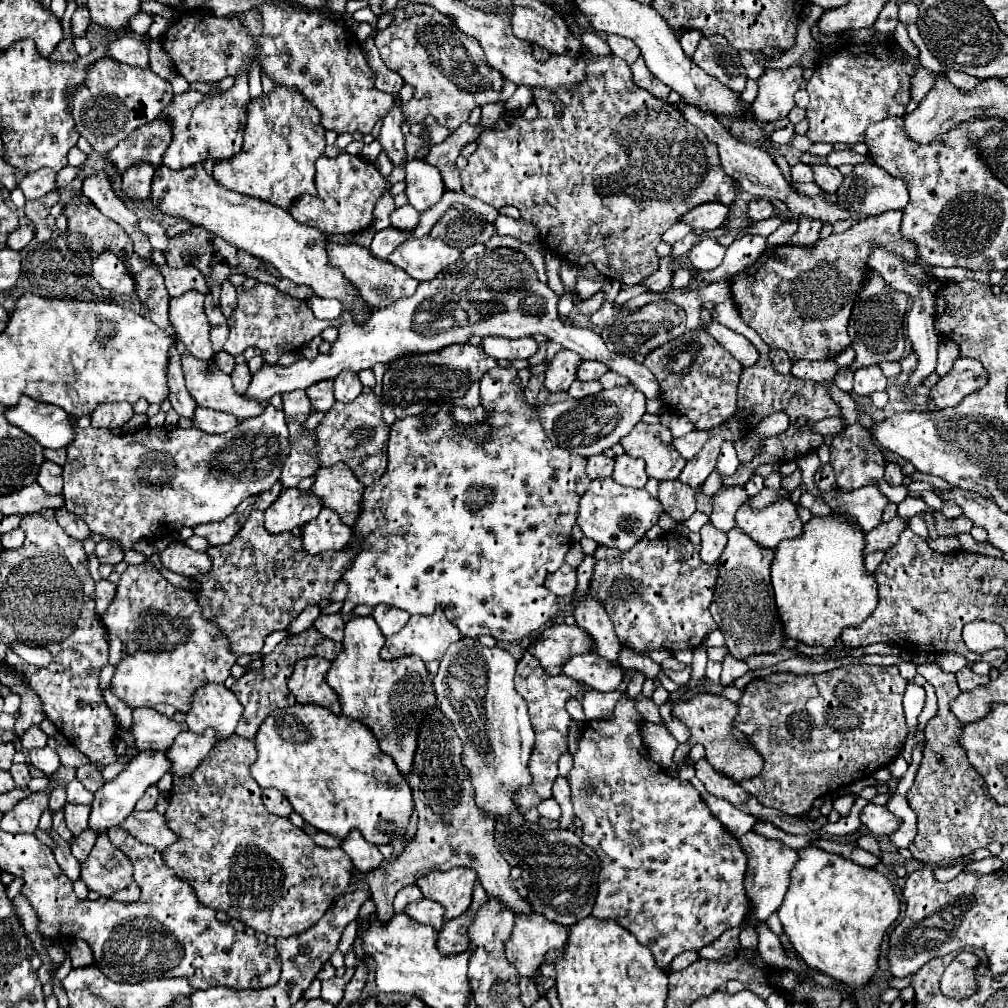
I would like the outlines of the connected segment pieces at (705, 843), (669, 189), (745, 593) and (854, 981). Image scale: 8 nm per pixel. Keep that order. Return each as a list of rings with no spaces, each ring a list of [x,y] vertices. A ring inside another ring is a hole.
[[[627,694],[621,696],[621,700],[617,702],[613,716],[609,720],[591,720],[587,722],[579,742],[577,742],[577,752],[573,756],[575,764],[567,776],[569,786],[571,786],[571,802],[575,808],[575,816],[583,822],[583,844],[589,844],[589,848],[597,854],[599,862],[601,862],[601,874],[599,874],[599,894],[597,894],[597,902],[593,908],[593,916],[601,918],[601,920],[615,920],[619,926],[627,928],[643,946],[647,946],[657,962],[659,968],[665,968],[667,964],[671,964],[671,960],[685,952],[685,950],[701,950],[703,946],[711,944],[713,940],[717,940],[725,930],[733,928],[733,926],[741,926],[745,920],[745,914],[751,908],[751,900],[745,892],[745,870],[747,870],[747,860],[745,854],[737,842],[737,838],[733,838],[723,826],[721,822],[709,812],[709,808],[705,806],[705,802],[701,800],[699,792],[685,780],[677,780],[671,778],[669,774],[665,774],[665,770],[655,764],[649,754],[647,748],[643,746],[643,738],[641,738],[641,726],[643,726],[643,718],[635,708],[635,700],[629,698]]]
[[[605,56],[595,62],[589,60],[587,72],[589,72],[589,80],[585,80],[585,84],[581,84],[581,88],[573,88],[573,92],[569,92],[569,88],[557,88],[557,92],[545,92],[545,88],[533,88],[535,106],[539,110],[539,116],[535,120],[527,122],[523,116],[513,116],[513,114],[505,112],[493,128],[485,130],[477,138],[479,146],[469,156],[469,164],[461,170],[461,186],[463,186],[465,194],[475,196],[475,198],[483,200],[485,204],[491,204],[497,210],[503,206],[515,206],[521,212],[523,220],[537,226],[541,244],[545,248],[549,248],[555,256],[559,256],[567,262],[573,262],[577,266],[585,266],[591,262],[605,278],[617,280],[621,284],[639,284],[645,276],[649,276],[651,272],[655,272],[659,268],[659,258],[655,256],[655,246],[661,242],[661,232],[671,228],[685,212],[689,212],[691,208],[695,208],[699,204],[721,202],[721,204],[729,206],[735,198],[735,182],[731,176],[727,176],[723,172],[719,158],[717,158],[717,146],[711,144],[699,128],[689,124],[677,108],[673,108],[665,100],[659,100],[659,98],[651,96],[649,92],[637,88],[631,78],[631,68],[629,68],[629,64],[625,64],[625,60],[621,60],[617,56]]]
[[[737,526],[731,528],[727,536],[729,542],[717,566],[719,578],[713,602],[709,606],[713,620],[725,634],[725,646],[735,658],[743,660],[751,654],[775,652],[785,640],[769,578],[769,568],[775,552],[769,548],[761,548],[757,542],[749,540],[749,536],[745,536],[745,532],[741,532]]]
[[[807,846],[799,850],[799,862],[791,870],[791,886],[779,906],[779,920],[791,946],[809,968],[855,992],[875,976],[883,936],[899,912],[901,902],[891,882],[875,868],[863,868],[837,854]]]

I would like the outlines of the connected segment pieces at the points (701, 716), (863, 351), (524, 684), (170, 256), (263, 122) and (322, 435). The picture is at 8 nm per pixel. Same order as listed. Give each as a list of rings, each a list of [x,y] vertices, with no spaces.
[[[697,692],[689,700],[683,700],[673,706],[673,718],[681,720],[689,728],[689,744],[703,744],[705,746],[705,758],[707,762],[719,772],[725,774],[727,778],[741,782],[745,778],[753,778],[761,772],[763,768],[763,758],[753,752],[745,736],[733,726],[733,718],[737,714],[737,704],[715,696],[715,694],[705,694]]]
[[[871,270],[867,276],[867,282],[863,284],[861,296],[857,298],[853,306],[853,314],[849,320],[849,334],[857,338],[851,344],[851,348],[855,350],[855,360],[847,368],[857,370],[871,364],[879,364],[883,360],[899,362],[905,352],[905,340],[903,340],[905,312],[907,312],[907,296],[897,290],[891,290],[885,284],[885,280],[875,270]]]
[[[527,648],[523,650],[523,658],[517,664],[515,688],[527,702],[531,724],[535,730],[535,750],[533,750],[533,756],[529,762],[529,770],[533,774],[533,784],[525,786],[523,790],[517,792],[517,804],[521,806],[521,810],[531,810],[531,808],[537,808],[543,800],[553,796],[551,786],[559,774],[557,760],[563,752],[567,752],[567,732],[569,732],[569,722],[571,722],[571,716],[565,710],[565,702],[569,698],[583,694],[583,688],[581,688],[581,682],[577,682],[565,674],[547,676],[543,672],[541,664],[527,652]]]
[[[191,228],[183,234],[177,234],[175,238],[169,240],[167,248],[163,250],[165,254],[165,260],[169,266],[173,268],[181,268],[181,266],[195,266],[197,270],[201,270],[201,274],[205,276],[207,280],[207,286],[209,286],[209,300],[205,300],[205,314],[209,318],[209,324],[211,324],[211,344],[213,344],[213,350],[219,352],[223,350],[223,344],[227,340],[227,320],[225,316],[221,314],[219,310],[219,290],[221,290],[221,284],[223,280],[227,280],[227,276],[239,272],[247,278],[255,278],[259,282],[265,282],[265,284],[271,284],[275,288],[279,288],[281,292],[285,292],[287,296],[293,296],[293,298],[301,298],[301,300],[307,300],[313,296],[311,290],[301,290],[297,284],[293,284],[291,280],[277,280],[275,276],[269,274],[269,270],[265,268],[265,264],[261,260],[257,260],[255,256],[249,256],[245,250],[239,250],[239,248],[233,248],[229,242],[221,240],[219,236],[213,236],[211,232],[207,232],[205,228]]]
[[[275,86],[271,94],[249,102],[245,142],[239,156],[219,160],[213,166],[213,178],[227,190],[261,198],[279,208],[291,208],[303,194],[317,196],[315,162],[325,152],[325,130],[321,128],[317,108],[295,88]]]
[[[373,392],[361,394],[355,402],[343,404],[335,402],[323,416],[323,420],[315,428],[317,436],[317,458],[319,466],[333,466],[337,462],[345,462],[353,474],[359,478],[361,484],[369,486],[387,468],[387,440],[389,440],[389,426],[383,422],[381,416],[381,402],[375,398]]]

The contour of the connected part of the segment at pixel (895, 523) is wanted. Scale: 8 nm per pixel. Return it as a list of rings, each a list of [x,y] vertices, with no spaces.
[[[895,516],[889,524],[879,524],[875,530],[865,534],[865,554],[877,550],[889,550],[905,528],[907,528],[907,520],[899,516]]]

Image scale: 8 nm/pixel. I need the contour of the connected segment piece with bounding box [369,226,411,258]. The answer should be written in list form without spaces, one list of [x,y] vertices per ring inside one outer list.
[[[389,226],[389,228],[379,230],[379,232],[375,234],[375,238],[373,238],[371,246],[369,246],[369,252],[373,252],[373,256],[377,256],[377,258],[387,258],[387,256],[389,256],[401,242],[405,242],[409,236],[411,236],[411,234],[401,232],[401,230],[397,230],[397,228]]]

